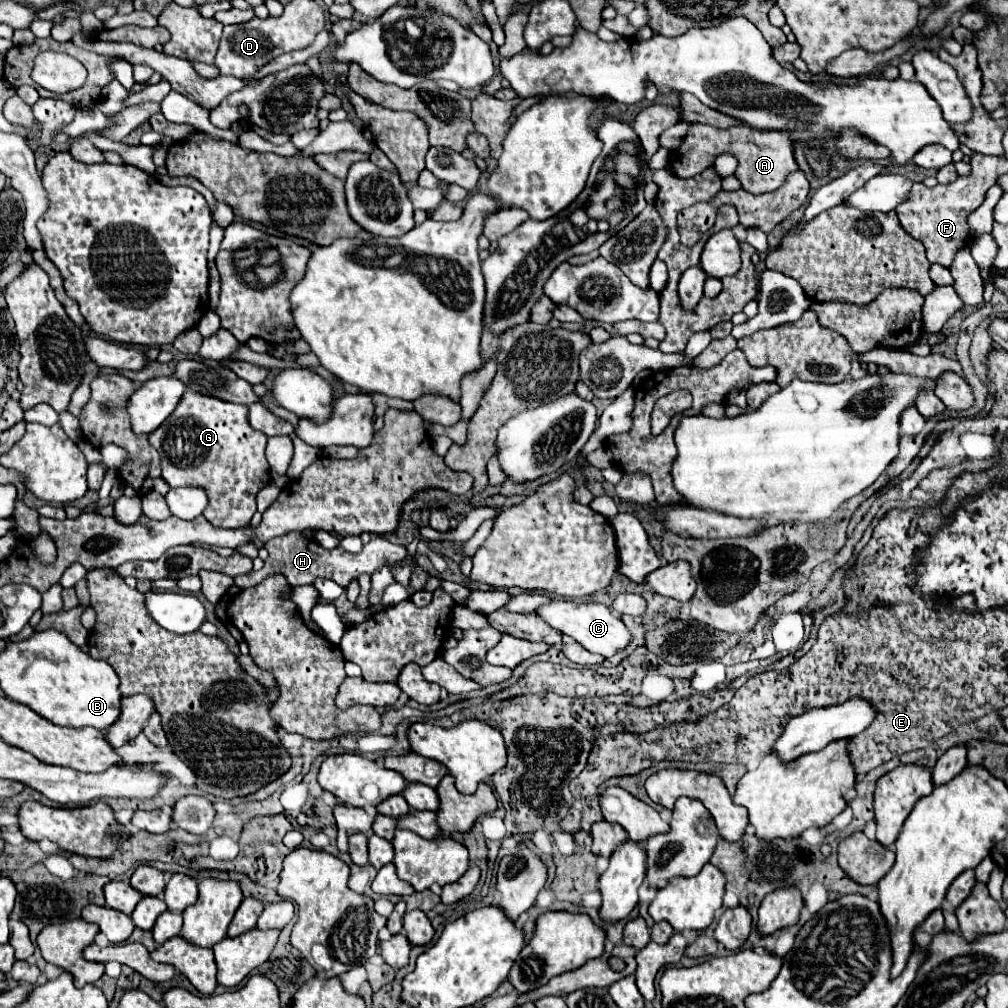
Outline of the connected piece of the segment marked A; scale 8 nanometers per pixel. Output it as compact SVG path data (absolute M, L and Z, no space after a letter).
M691 125L687 137L683 139L681 147L671 153L671 167L673 173L679 173L679 177L693 177L707 167L713 165L713 161L721 153L731 153L737 157L739 165L735 171L735 177L741 181L743 189L761 195L775 191L779 185L785 183L785 177L791 171L797 171L797 163L793 159L793 145L783 131L761 131L761 129L751 129L747 125L739 125L733 129L713 129L705 125Z

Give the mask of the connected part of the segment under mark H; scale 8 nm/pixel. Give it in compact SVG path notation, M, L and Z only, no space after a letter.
M297 531L293 533L285 533L285 535L279 535L279 537L273 537L267 541L267 551L269 551L269 557L263 565L261 571L251 571L247 575L239 575L235 577L235 585L239 589L247 589L247 587L255 587L259 585L263 579L267 579L269 575L275 575L275 573L281 573L285 575L287 583L291 587L295 585L313 585L315 579L323 577L323 579L333 579L337 585L341 587L349 587L349 583L353 579L359 579L361 573L367 573L371 575L375 569L381 569L383 565L387 563L397 563L397 561L403 561L403 547L401 545L393 545L391 541L383 539L383 537L373 537L361 553L347 553L343 549L323 549L315 539L311 537L305 537Z

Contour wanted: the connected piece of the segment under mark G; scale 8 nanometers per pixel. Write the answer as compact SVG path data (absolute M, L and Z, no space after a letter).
M187 389L173 417L149 435L149 443L161 455L163 481L169 487L197 485L205 489L209 505L203 517L223 529L247 527L255 507L255 495L269 485L271 469L265 457L267 437L249 425L249 407L233 405Z

